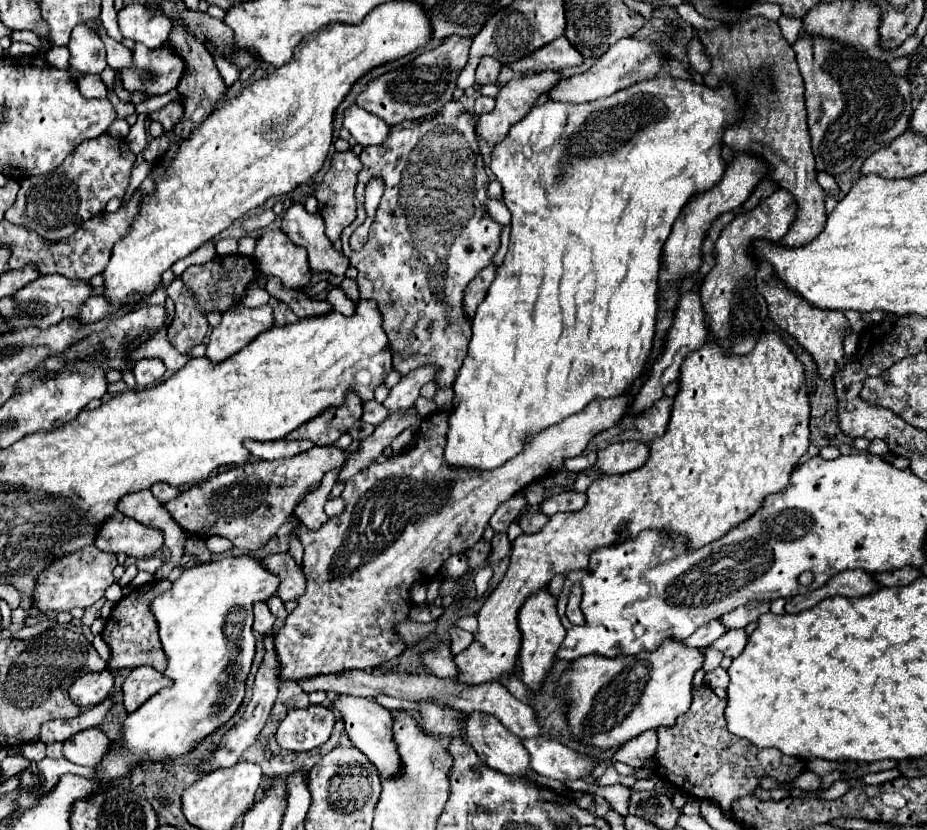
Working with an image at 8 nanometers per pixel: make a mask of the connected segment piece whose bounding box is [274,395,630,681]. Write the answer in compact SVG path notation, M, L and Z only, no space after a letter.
M624 395L624 399L596 399L596 403L590 403L588 409L584 409L580 415L572 415L568 419L564 419L564 423L556 423L556 427L550 427L548 431L544 431L544 435L540 435L540 439L536 439L536 443L532 443L532 447L524 447L524 451L520 455L516 455L516 459L510 459L508 463L504 463L504 467L498 467L496 471L490 471L488 475L456 475L456 471L448 471L448 463L444 463L444 431L448 431L448 413L434 413L432 417L424 419L418 431L418 445L414 445L412 449L394 455L392 459L384 461L384 463L372 463L370 467L366 467L362 473L356 473L352 479L348 479L344 491L342 491L342 499L346 503L346 509L342 515L330 517L320 529L308 529L304 523L298 525L298 539L304 547L304 559L302 559L302 569L306 575L306 595L298 599L298 607L288 615L288 619L284 621L284 625L280 627L280 631L274 635L274 649L276 649L276 657L280 663L280 679L288 681L288 679L308 679L308 677L316 677L316 675L330 675L330 673L340 673L340 671L348 671L348 669L374 669L376 665L400 655L406 649L406 643L402 641L402 637L396 631L396 625L400 621L406 621L410 615L410 589L414 583L418 581L432 581L434 575L438 575L440 567L444 565L444 561L452 555L464 553L466 549L470 549L472 545L476 545L482 539L482 533L490 521L490 517L494 515L496 507L504 501L508 501L512 495L516 495L520 489L524 489L528 483L532 483L536 477L540 479L542 475L546 475L548 471L558 471L562 467L562 463L566 459L572 459L576 455L580 455L586 445L590 443L590 439L594 435L598 435L604 429L610 429L616 425L616 419L620 419L620 415L624 413L624 403L628 403L628 395Z

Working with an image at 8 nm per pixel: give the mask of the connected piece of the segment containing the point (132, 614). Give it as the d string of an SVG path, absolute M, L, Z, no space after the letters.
M154 579L142 587L132 589L122 601L114 605L112 615L106 621L106 627L102 631L102 639L110 647L110 661L108 661L110 669L134 669L140 665L150 665L158 671L166 671L168 659L164 655L160 635L158 635L158 623L150 611L150 605L160 593L168 591L170 587L172 587L172 581Z

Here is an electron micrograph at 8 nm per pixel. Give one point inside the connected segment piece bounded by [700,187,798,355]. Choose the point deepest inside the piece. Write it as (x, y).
(735, 312)

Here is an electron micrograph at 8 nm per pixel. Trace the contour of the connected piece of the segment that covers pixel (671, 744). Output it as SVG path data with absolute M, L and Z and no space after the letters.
M702 687L694 693L692 707L676 719L672 727L658 729L658 769L656 773L670 781L678 791L696 799L714 801L722 811L730 811L736 799L752 795L764 777L772 777L778 783L794 781L804 769L806 761L788 757L778 749L760 749L748 739L740 739L726 729L724 721L726 701L718 699L710 687Z

